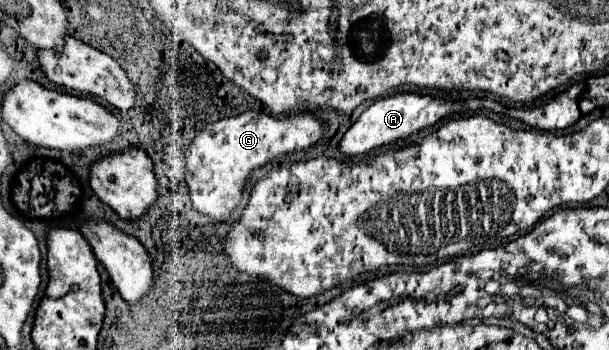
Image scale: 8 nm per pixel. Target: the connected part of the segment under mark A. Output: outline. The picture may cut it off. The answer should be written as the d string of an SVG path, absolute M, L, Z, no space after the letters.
M403 92L393 94L387 98L375 100L369 108L361 112L357 122L347 130L347 134L341 140L339 150L343 154L355 156L355 154L369 154L371 150L377 150L389 142L405 140L411 134L417 134L423 128L433 126L437 120L445 118L453 110L453 102L429 96L429 94L417 94L417 92Z

